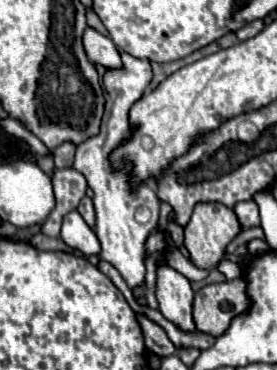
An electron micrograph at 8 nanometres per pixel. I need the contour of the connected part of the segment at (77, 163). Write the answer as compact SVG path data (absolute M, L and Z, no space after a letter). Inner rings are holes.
M122 52L122 62L124 68L120 70L108 70L104 76L104 86L110 94L106 100L106 116L102 118L102 132L86 144L80 144L76 148L76 158L74 158L74 168L86 178L88 186L94 190L94 208L96 208L96 236L102 244L100 258L110 262L126 280L130 288L144 286L144 274L146 274L146 238L150 232L156 230L158 226L158 216L160 216L160 200L156 196L156 190L150 186L132 186L130 184L130 168L114 170L110 166L110 152L130 136L130 122L128 122L128 110L130 106L142 98L146 86L152 80L152 68L148 60L134 58L126 52Z

